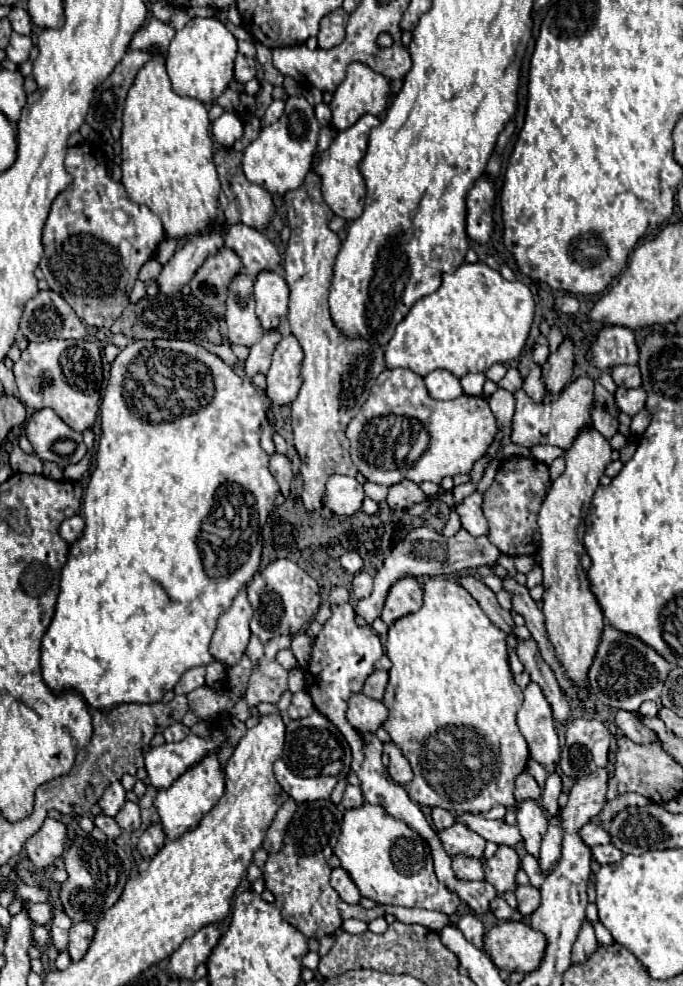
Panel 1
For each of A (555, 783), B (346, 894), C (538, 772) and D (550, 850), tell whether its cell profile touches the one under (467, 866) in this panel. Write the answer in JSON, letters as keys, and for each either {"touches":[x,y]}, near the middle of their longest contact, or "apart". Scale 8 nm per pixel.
{"A":"apart","B":"apart","C":"apart","D":"apart"}

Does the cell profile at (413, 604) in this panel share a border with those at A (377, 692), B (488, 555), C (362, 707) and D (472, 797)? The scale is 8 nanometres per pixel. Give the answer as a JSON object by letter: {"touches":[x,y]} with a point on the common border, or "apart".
{"A":"apart","B":{"touches":[390,587]},"C":"apart","D":{"touches":[415,610]}}

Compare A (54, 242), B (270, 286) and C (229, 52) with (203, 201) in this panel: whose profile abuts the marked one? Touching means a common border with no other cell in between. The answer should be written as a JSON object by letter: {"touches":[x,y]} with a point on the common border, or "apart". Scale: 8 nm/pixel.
{"A":{"touches":[145,205]},"B":"apart","C":{"touches":[172,87]}}

